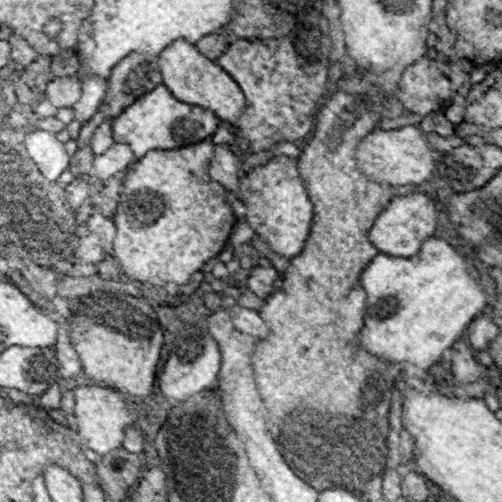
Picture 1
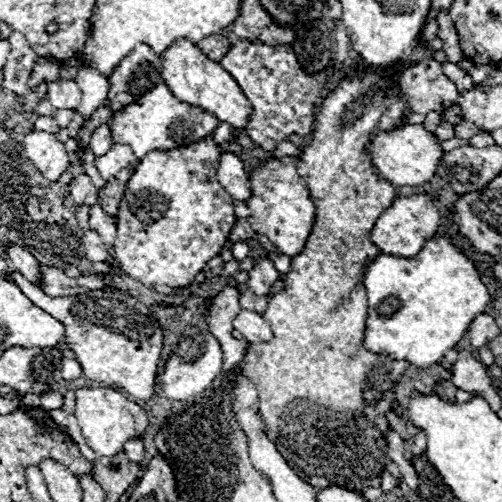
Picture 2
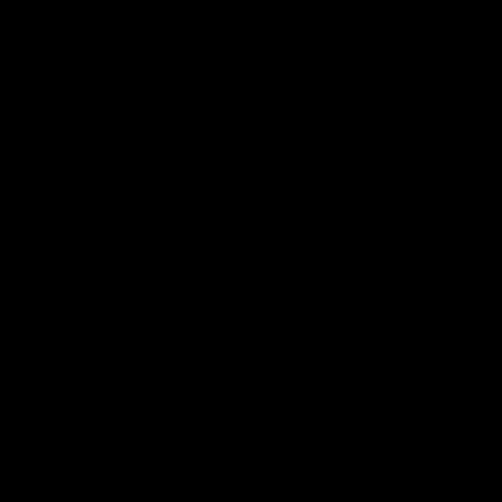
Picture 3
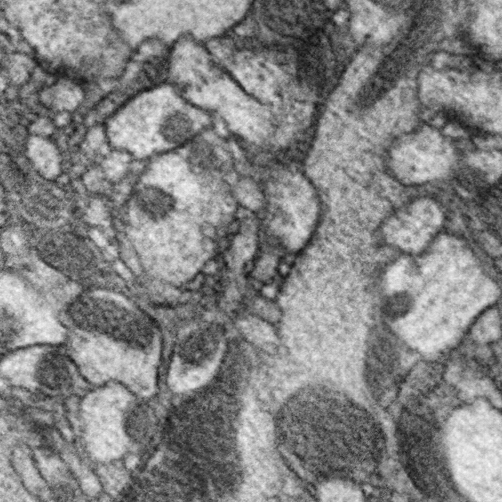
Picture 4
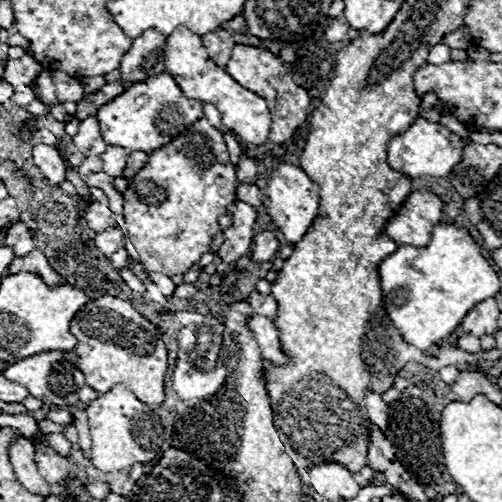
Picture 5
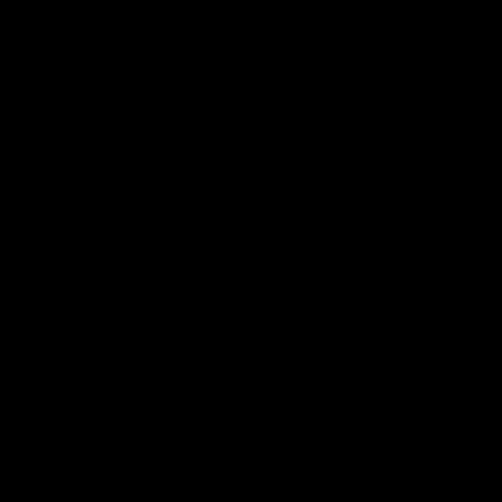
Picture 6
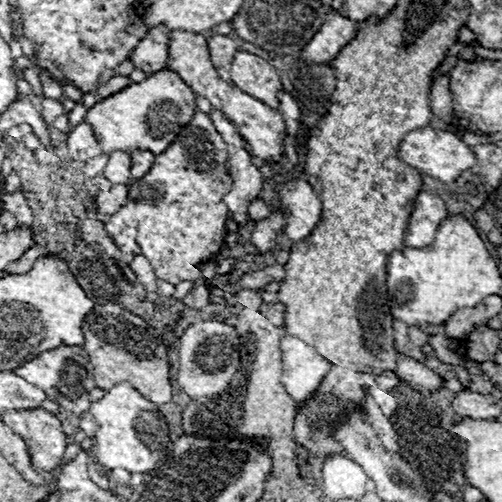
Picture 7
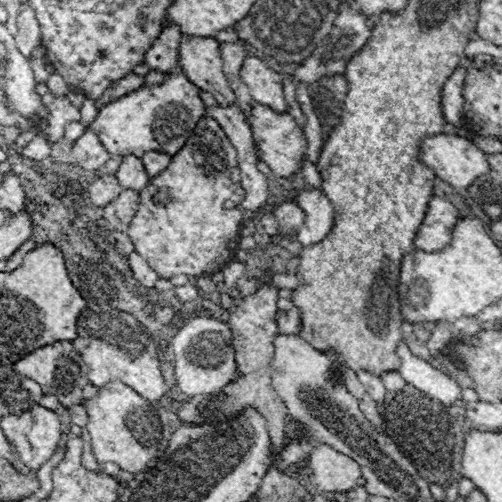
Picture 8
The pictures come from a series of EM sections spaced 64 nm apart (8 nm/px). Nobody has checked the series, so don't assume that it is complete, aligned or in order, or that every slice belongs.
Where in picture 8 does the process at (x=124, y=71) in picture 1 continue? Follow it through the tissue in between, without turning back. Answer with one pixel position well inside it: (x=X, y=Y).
(x=163, y=57)

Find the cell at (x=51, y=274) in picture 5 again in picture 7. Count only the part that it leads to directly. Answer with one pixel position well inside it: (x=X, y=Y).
(x=25, y=265)

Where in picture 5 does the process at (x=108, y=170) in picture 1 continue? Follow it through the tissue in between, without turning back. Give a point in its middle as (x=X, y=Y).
(x=114, y=161)

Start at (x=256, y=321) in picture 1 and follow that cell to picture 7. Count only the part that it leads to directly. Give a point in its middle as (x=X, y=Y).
(x=304, y=369)

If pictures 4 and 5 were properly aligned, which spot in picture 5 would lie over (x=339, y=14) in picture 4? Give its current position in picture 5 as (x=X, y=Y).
(x=334, y=7)

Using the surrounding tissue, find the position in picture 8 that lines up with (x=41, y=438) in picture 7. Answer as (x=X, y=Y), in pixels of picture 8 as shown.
(x=32, y=433)

